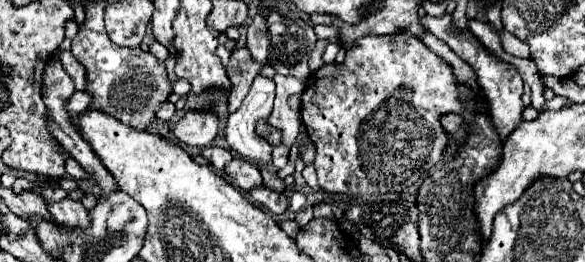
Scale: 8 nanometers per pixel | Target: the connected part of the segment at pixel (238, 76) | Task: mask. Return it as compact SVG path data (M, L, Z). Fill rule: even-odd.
M236 47L230 55L230 63L226 67L228 77L232 81L232 93L228 97L228 111L236 111L246 97L254 77L260 73L262 65L258 61L252 61L252 55L248 53L248 47Z

